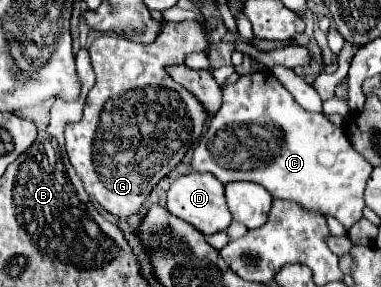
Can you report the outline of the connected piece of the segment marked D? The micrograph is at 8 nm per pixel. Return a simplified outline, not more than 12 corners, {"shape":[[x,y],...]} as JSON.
{"shape":[[192,171],[168,189],[166,209],[204,235],[232,221],[224,185]]}

